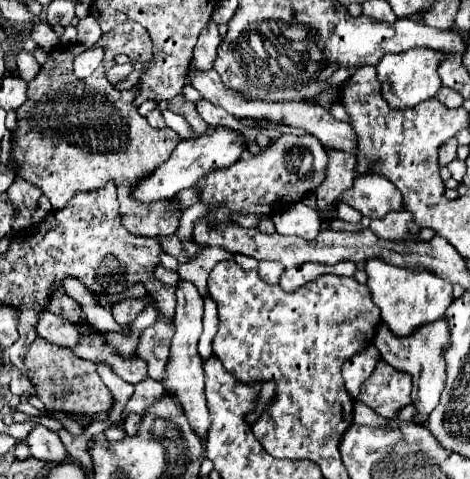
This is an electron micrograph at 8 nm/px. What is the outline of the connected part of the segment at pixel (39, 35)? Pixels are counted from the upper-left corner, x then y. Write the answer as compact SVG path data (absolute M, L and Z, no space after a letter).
M35 23L31 29L31 37L45 53L51 53L59 45L59 37L47 23Z

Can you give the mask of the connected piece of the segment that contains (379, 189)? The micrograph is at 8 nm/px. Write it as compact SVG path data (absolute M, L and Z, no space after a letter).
M355 177L353 187L343 191L337 203L347 203L363 215L377 219L401 209L401 193L385 177Z

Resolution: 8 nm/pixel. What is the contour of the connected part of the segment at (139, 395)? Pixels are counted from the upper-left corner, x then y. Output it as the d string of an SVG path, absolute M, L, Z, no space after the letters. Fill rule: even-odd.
M151 377L139 381L139 385L135 383L135 393L133 393L133 397L129 399L129 403L125 407L123 417L131 411L141 415L143 409L147 409L153 401L157 401L157 397L161 397L161 393L163 393L163 385L159 381L153 381Z

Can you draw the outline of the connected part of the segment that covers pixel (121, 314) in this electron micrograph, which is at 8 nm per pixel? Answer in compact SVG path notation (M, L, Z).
M121 299L111 306L111 313L120 325L129 325L148 306L144 299Z

